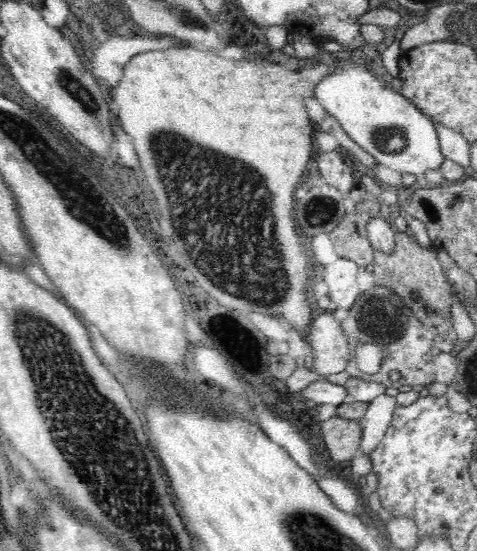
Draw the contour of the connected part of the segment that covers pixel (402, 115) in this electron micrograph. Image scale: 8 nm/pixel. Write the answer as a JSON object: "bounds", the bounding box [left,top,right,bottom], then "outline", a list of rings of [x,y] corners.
{"bounds":[314,60,446,177],"outline":[[[341,60],[318,81],[314,97],[342,125],[349,137],[377,162],[401,173],[423,177],[446,158],[440,150],[434,121],[405,96],[387,87],[359,61]]]}

